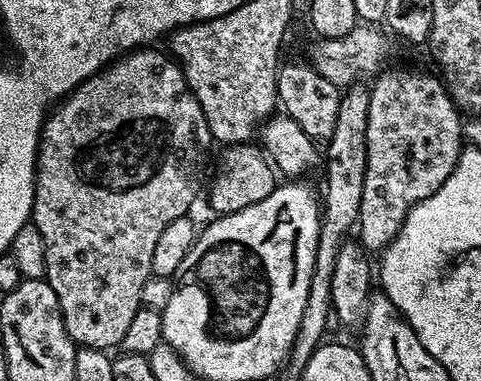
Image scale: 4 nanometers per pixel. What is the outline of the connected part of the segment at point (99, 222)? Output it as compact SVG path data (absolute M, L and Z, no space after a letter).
M146 46L118 56L113 63L106 64L100 72L96 72L79 87L74 88L48 113L45 123L41 125L41 143L37 145L37 174L33 181L31 223L38 228L45 247L44 279L48 280L51 290L55 290L55 298L59 298L59 310L67 334L73 339L74 344L83 348L112 350L111 348L116 349L120 345L123 334L127 334L127 326L131 326L131 318L135 318L137 309L142 307L141 291L144 290L145 283L151 280L151 257L155 255L159 234L163 234L167 222L175 222L175 218L184 216L190 211L189 207L197 196L197 187L201 184L205 155L209 152L209 144L214 143L207 126L207 118L195 94L191 94L187 86L187 78L181 65L172 55L164 51L156 52L155 49L156 47Z

